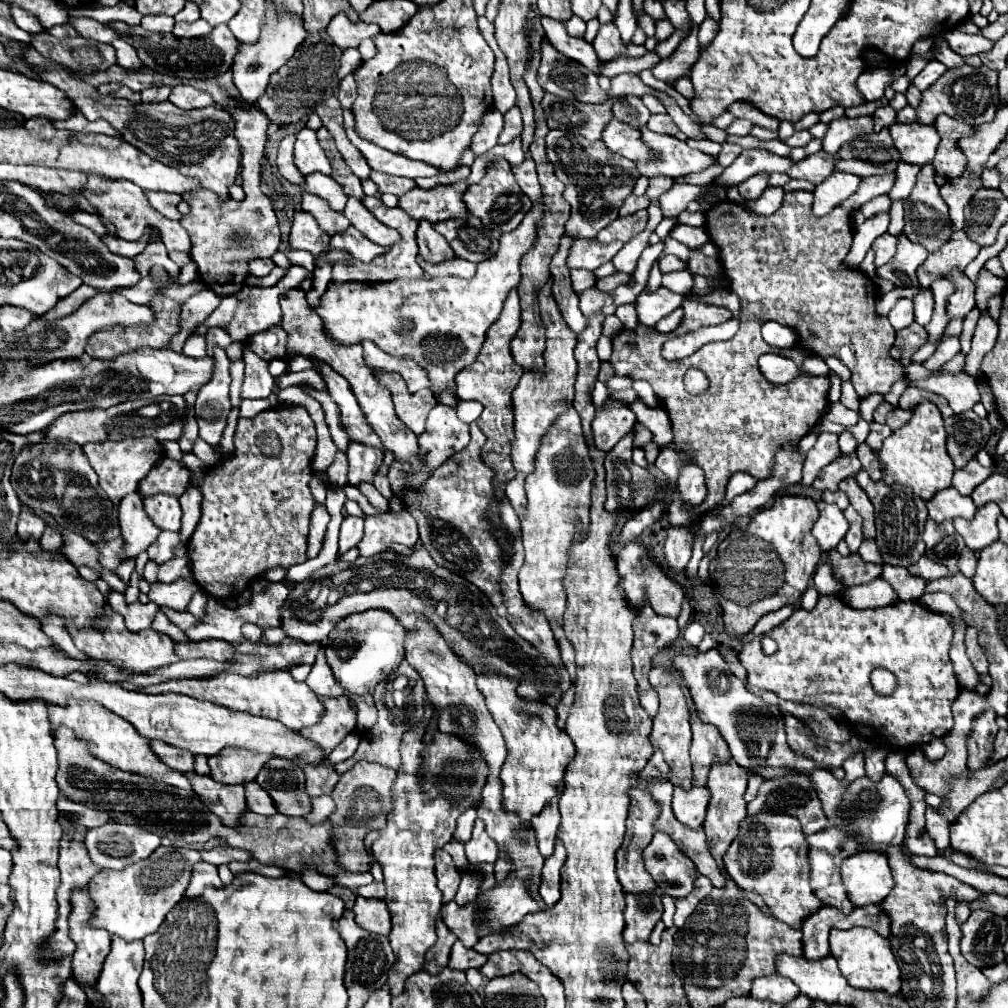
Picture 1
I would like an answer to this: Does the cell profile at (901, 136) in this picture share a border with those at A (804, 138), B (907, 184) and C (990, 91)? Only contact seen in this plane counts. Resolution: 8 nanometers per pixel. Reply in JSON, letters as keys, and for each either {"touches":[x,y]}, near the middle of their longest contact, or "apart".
{"A":"apart","B":{"touches":[910,163]},"C":{"touches":[923,123]}}

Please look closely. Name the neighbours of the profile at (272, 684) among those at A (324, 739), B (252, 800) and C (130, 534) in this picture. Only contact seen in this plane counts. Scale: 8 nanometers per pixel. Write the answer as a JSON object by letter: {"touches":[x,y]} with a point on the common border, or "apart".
{"A":{"touches":[319,717]},"B":"apart","C":"apart"}

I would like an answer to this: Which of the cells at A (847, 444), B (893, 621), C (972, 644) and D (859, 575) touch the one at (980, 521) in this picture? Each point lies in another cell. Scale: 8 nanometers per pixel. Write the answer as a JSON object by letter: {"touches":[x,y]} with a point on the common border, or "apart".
{"A":"apart","B":"apart","C":"apart","D":"apart"}

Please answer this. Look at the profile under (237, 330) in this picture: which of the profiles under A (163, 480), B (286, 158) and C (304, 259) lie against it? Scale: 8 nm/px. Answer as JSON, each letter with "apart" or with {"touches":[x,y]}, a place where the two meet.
{"A":"apart","B":"apart","C":{"touches":[303,266]}}

